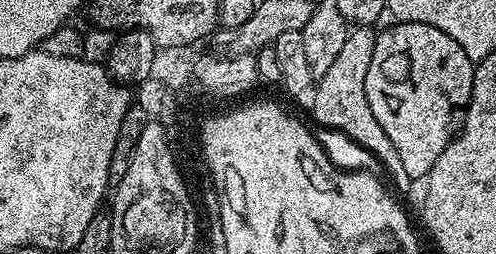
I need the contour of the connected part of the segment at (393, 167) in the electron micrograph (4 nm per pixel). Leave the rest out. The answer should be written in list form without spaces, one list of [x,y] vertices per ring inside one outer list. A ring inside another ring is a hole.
[[[353,27],[350,30],[347,41],[343,41],[343,50],[336,55],[331,69],[327,69],[327,73],[316,80],[311,96],[313,119],[333,131],[342,131],[351,142],[370,151],[389,170],[394,183],[392,186],[400,192],[399,190],[405,191],[409,186],[414,186],[415,181],[409,176],[407,169],[403,169],[399,162],[399,153],[395,153],[395,145],[391,145],[391,137],[383,133],[383,125],[375,121],[375,113],[371,113],[371,105],[367,105],[365,82],[367,69],[371,69],[371,53],[375,53],[376,40],[373,27]]]

